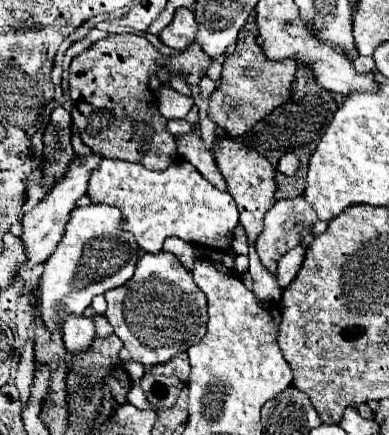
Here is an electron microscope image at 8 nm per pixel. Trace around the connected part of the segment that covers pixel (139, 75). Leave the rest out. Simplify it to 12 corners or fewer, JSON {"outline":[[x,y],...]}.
{"outline":[[93,43],[69,67],[71,117],[93,153],[167,169],[175,137],[149,77],[199,84],[195,43]]}

